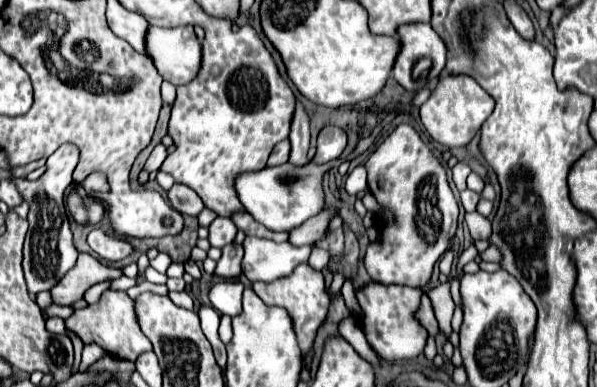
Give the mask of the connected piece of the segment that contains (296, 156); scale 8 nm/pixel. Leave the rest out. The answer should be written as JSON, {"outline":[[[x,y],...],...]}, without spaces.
{"outline":[[[297,102],[295,108],[295,116],[291,122],[291,158],[289,162],[295,166],[307,166],[309,158],[307,158],[307,150],[309,150],[309,118],[305,114],[305,108],[301,102]]]}

